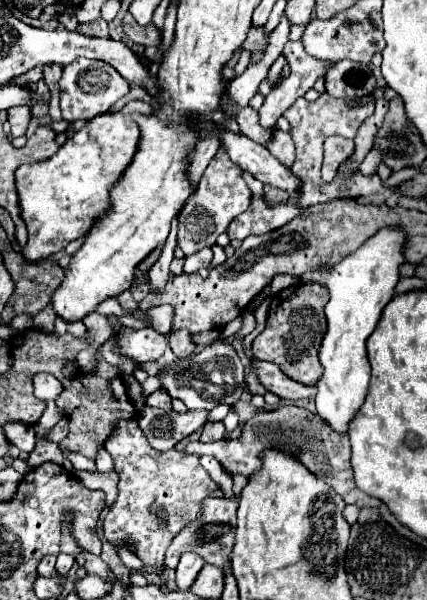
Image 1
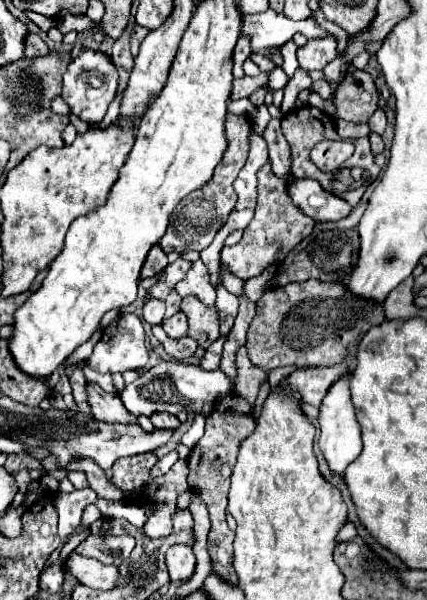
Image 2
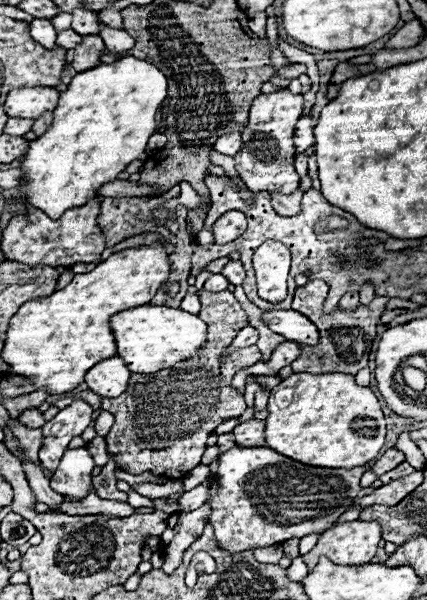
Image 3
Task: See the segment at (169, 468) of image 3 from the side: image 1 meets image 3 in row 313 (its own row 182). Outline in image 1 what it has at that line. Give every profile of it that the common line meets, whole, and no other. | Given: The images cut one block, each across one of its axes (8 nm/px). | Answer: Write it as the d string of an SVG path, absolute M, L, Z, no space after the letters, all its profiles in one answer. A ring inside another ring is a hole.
M218 150L208 168L204 170L204 176L200 178L200 184L196 192L188 198L180 212L180 230L178 230L178 246L184 250L186 256L196 254L198 250L212 246L216 238L228 228L234 216L242 214L248 204L252 192L248 190L246 182L240 176L240 166L236 166L230 156L224 150Z

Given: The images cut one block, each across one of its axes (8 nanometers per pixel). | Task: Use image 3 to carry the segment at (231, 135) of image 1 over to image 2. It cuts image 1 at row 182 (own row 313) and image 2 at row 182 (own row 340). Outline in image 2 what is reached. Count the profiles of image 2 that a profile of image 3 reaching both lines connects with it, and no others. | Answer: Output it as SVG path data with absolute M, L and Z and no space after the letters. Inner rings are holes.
M294 180L288 186L292 202L316 222L338 222L352 212L352 206L342 198L328 194L316 180Z

